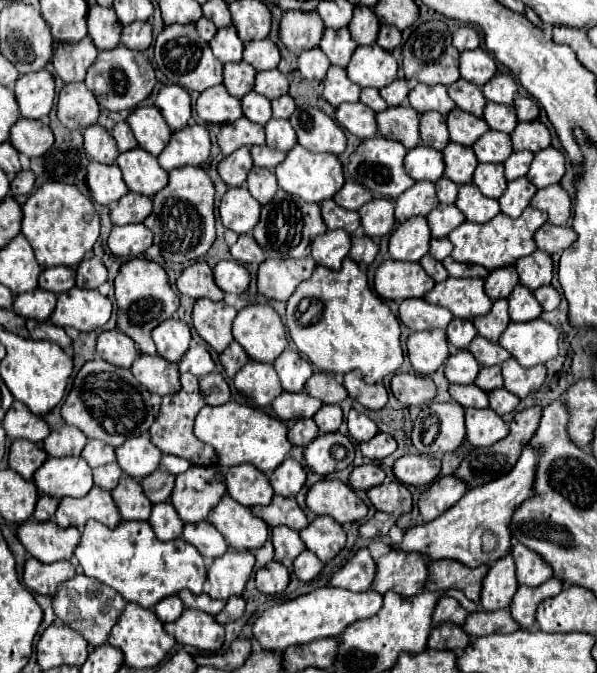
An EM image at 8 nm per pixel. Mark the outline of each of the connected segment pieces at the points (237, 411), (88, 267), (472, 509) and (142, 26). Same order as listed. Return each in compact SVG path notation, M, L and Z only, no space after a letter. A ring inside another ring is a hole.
M228 401L226 405L218 405L218 407L210 407L210 405L202 407L200 413L196 415L194 433L200 441L214 447L218 455L218 465L222 465L224 469L250 463L262 473L270 475L292 449L292 445L286 439L288 427L284 421L262 413L260 409L240 405L236 401Z
M98 257L84 259L76 269L76 285L80 289L98 289L102 283L106 283L106 279L108 271Z
M526 445L518 463L510 473L482 487L468 489L466 495L454 507L450 507L446 513L442 513L430 523L410 527L404 535L404 541L392 547L398 547L402 551L422 553L426 555L428 561L456 559L466 567L496 563L500 557L504 557L510 551L510 541L512 541L510 523L512 523L514 511L534 495L534 481L536 481L540 455L542 453L538 449L534 449L532 445ZM488 537L492 537L490 543L486 541Z
M130 23L122 31L122 45L134 51L146 51L152 43L152 27L150 23Z

